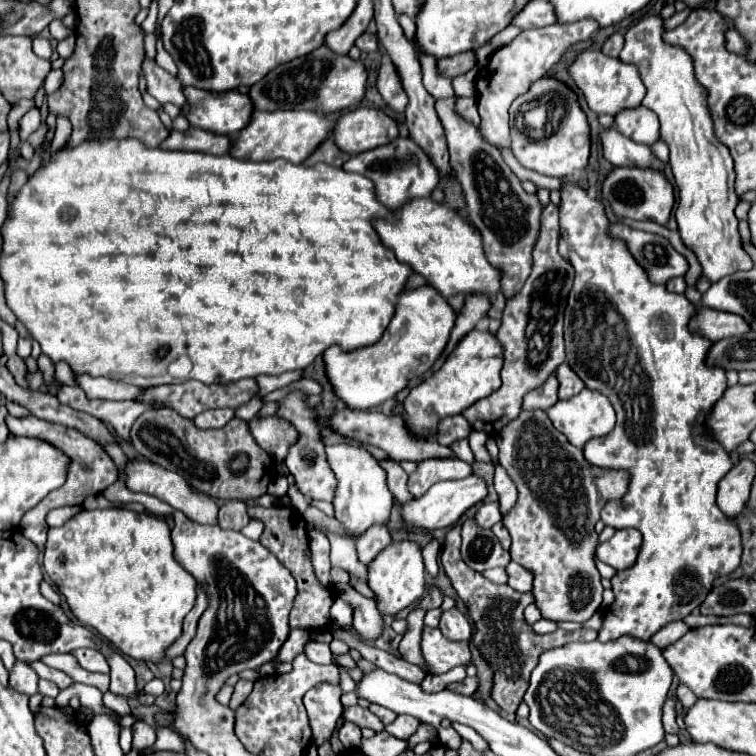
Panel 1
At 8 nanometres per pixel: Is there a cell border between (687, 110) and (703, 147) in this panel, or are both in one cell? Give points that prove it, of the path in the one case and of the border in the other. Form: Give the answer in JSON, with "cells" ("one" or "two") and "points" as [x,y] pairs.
{"cells":"one","points":[[698,161]]}

